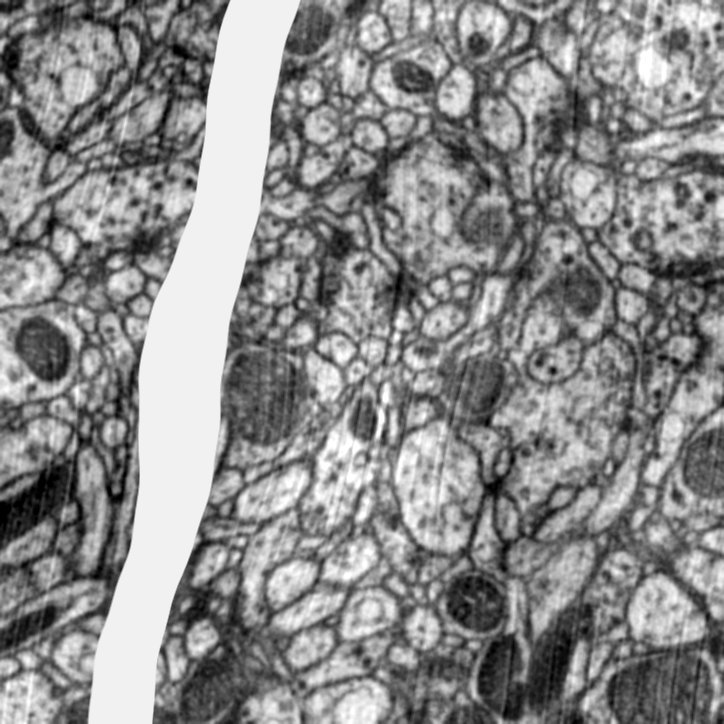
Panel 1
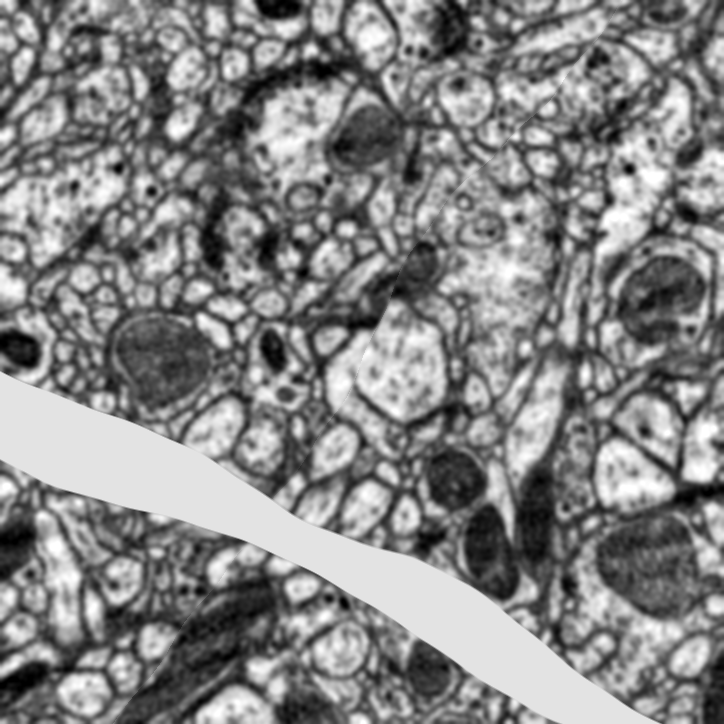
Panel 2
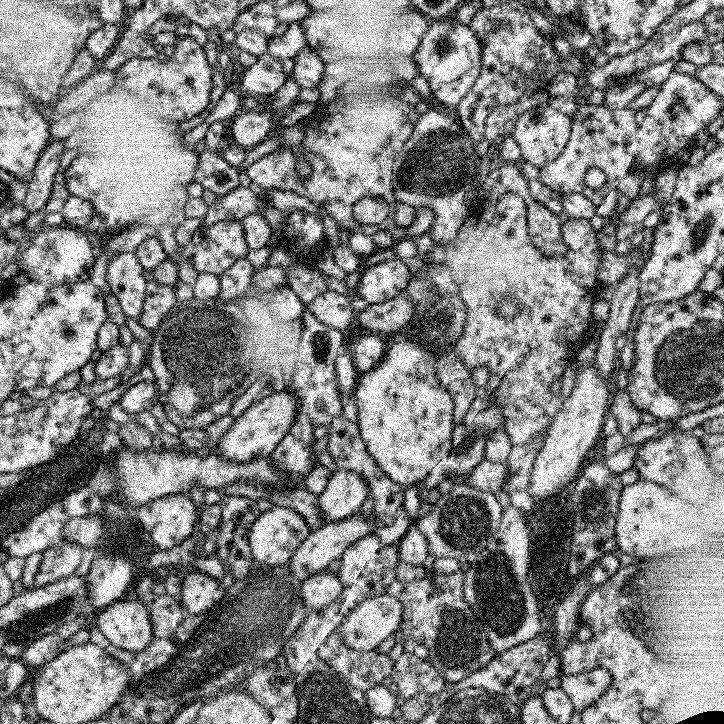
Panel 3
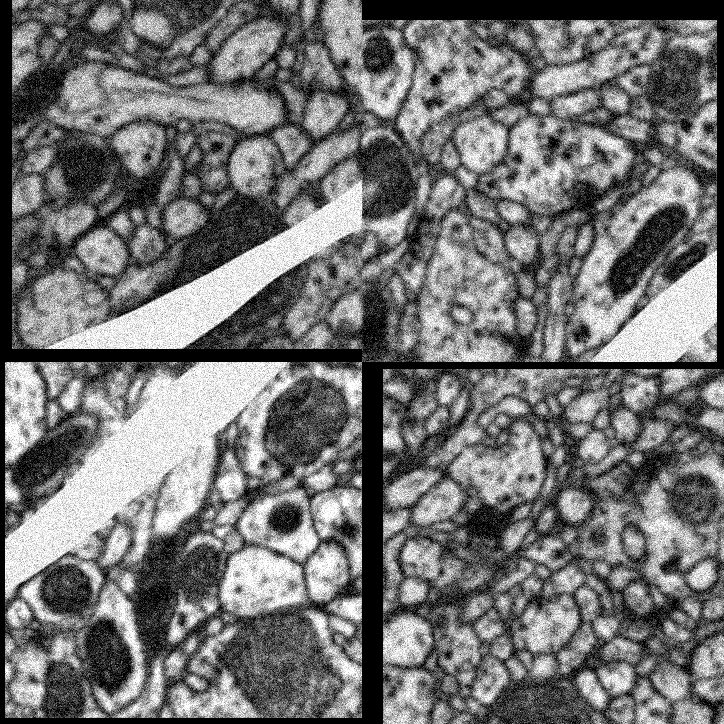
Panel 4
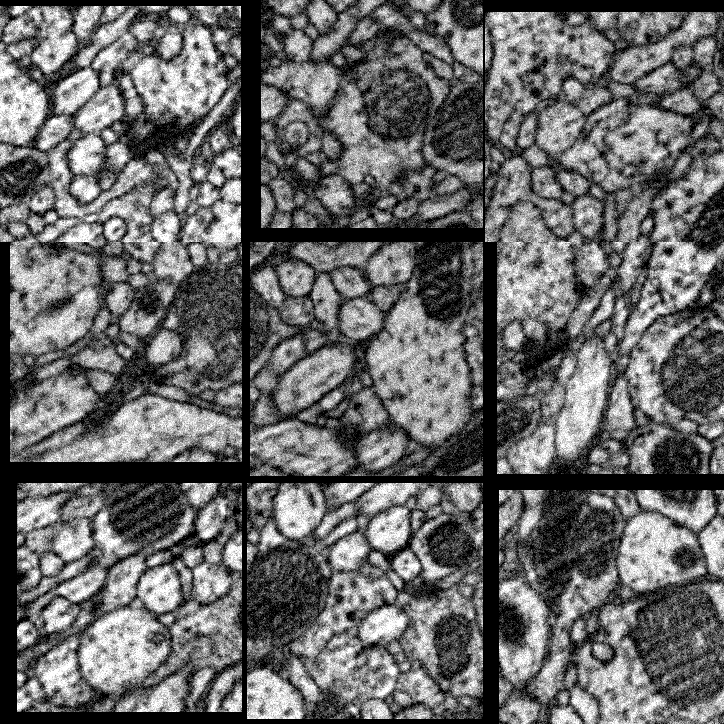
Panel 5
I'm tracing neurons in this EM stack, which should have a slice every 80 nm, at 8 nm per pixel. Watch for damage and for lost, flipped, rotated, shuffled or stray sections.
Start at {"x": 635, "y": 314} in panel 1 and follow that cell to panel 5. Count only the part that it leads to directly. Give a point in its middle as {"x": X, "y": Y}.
{"x": 587, "y": 212}

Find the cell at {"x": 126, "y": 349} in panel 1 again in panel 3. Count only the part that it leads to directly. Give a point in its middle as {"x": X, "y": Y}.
{"x": 125, "y": 278}

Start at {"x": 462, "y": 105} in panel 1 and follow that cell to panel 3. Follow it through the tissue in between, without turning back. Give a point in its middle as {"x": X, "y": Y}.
{"x": 406, "y": 30}

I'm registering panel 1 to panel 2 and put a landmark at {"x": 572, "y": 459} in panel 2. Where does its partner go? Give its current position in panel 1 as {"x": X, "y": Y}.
{"x": 606, "y": 594}

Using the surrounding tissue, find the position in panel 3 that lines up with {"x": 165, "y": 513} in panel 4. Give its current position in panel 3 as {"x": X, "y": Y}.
{"x": 555, "y": 445}

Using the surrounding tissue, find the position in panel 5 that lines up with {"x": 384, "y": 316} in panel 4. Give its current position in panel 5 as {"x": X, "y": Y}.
{"x": 452, "y": 265}

